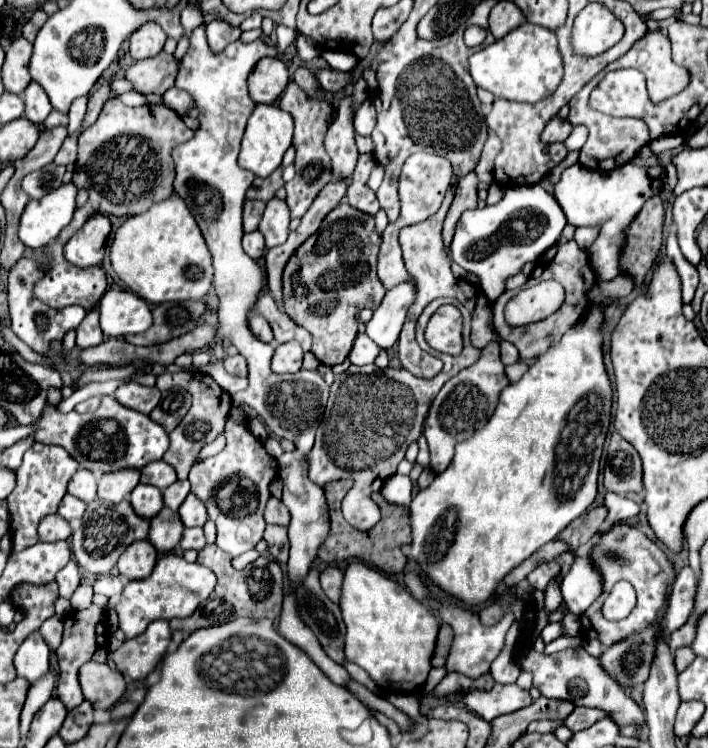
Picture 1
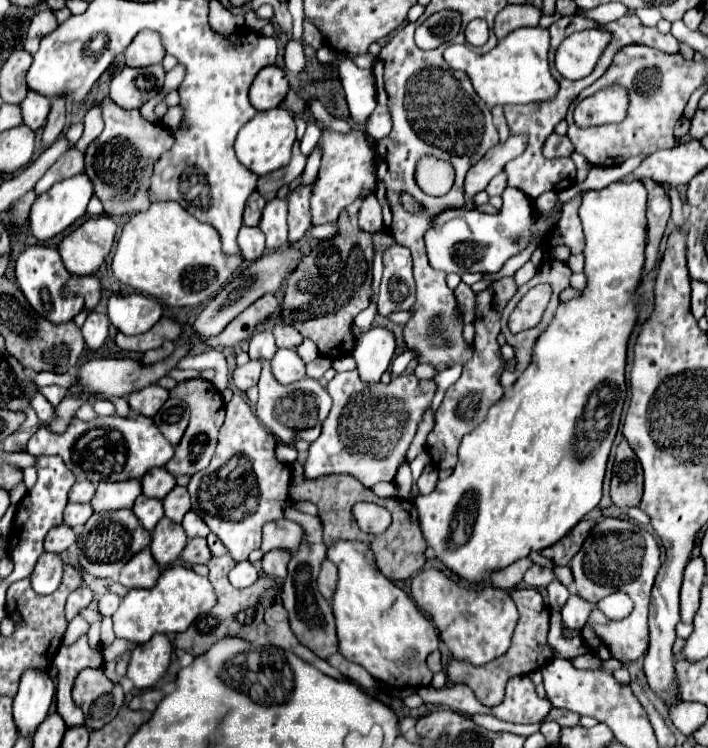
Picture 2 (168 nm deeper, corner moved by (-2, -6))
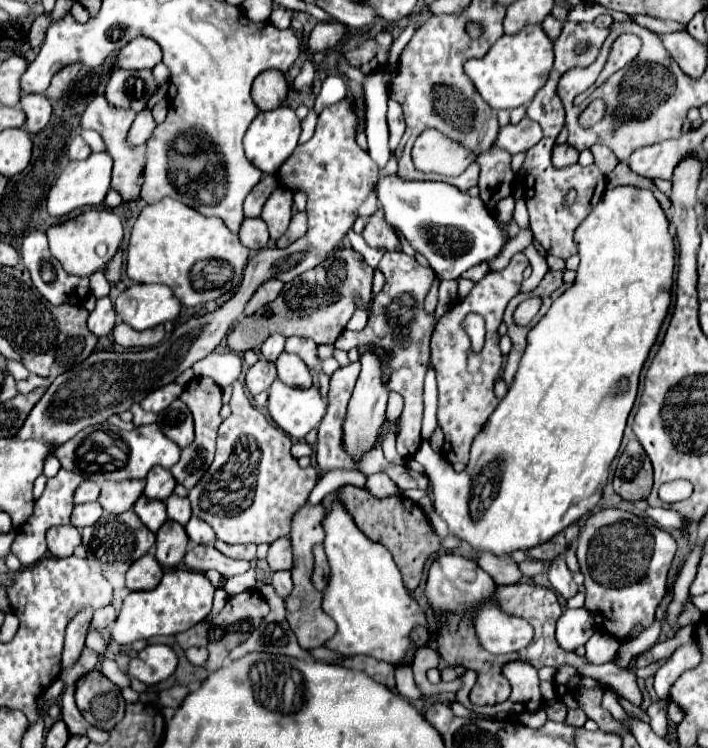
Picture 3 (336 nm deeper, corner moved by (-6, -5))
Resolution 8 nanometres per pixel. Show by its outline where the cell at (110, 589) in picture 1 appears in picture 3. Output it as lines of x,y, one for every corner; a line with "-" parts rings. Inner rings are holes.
112,605
100,608
94,612
90,627
102,631
111,626
116,617
115,608

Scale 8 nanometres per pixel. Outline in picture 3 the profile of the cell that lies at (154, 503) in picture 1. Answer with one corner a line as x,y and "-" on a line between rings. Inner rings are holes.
144,495
134,503
134,511
152,533
156,533
160,525
166,521
166,505
162,501
154,501

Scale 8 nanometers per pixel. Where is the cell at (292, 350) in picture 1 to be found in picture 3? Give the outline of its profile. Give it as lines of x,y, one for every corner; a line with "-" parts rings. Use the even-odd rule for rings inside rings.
286,351
280,353
280,357
276,359
276,369
278,369
278,379
288,387
308,389
312,385
312,375
306,363
294,353
286,353

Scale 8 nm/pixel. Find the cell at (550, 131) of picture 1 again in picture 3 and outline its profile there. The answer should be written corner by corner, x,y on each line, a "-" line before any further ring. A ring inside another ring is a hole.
564,143
564,145
556,145
554,147
554,153
552,153
552,163
560,169
560,167
568,167
568,165
574,165
578,163
578,151

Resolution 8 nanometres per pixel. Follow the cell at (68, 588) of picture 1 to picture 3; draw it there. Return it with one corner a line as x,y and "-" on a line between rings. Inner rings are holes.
86,607
70,621
70,625
66,629
64,651
62,651
62,669
72,667
76,663
76,659
80,659
80,651
84,649
84,641
86,641
86,633
88,633
88,627
90,627
90,619
92,619
92,609

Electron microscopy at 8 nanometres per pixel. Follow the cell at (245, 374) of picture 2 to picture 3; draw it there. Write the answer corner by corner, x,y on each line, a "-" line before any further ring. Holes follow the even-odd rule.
260,359
258,363
254,363
248,373
246,373
246,387
252,395
258,395
262,391
268,391
270,385
276,381
276,367
270,361

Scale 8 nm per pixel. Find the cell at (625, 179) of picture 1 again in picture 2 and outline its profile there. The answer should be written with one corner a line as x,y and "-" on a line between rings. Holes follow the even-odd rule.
640,180
632,182
614,182
602,190
584,190
582,192
582,202
578,208
578,216
582,220
584,236
586,236
586,266
584,274
588,276
588,286
582,292
580,298
574,298
570,302
562,302
556,310
556,316
548,330
538,338
534,352
532,352
532,362
530,366
518,376
514,386
504,392
504,396
490,408
486,420
470,434
466,434
460,442
458,448
458,464
454,472
436,484
436,488
428,496
416,496
414,504
418,508
418,520
420,520
420,530
424,534
426,544
434,550
434,558
440,560
452,574
460,576
462,580
470,584
484,584
490,572
498,572
506,568
508,564
514,564
520,558
526,558
532,550
544,550
552,544
556,544
562,536
566,536
578,522
584,518
592,508
602,498
602,480
604,480
604,470
606,470
606,460
614,442
614,436
618,432
620,424
620,414
622,414
622,404
626,400
626,380
624,380
624,364
626,364
626,342
628,336
634,328
636,322
636,308
634,308
634,298
636,298
636,288
640,282
640,272
644,268
644,248
646,248
646,186

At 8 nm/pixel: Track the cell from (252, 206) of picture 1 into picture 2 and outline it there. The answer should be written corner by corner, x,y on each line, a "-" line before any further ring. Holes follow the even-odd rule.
254,192
248,202
246,202
246,210
244,210
244,226
258,226
260,218
262,218
262,210
264,210
264,198

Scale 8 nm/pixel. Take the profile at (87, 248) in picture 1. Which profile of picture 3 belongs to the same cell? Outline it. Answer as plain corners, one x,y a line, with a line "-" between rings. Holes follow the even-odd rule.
90,209
74,219
48,227
48,241
52,255
62,263
64,271
72,275
92,275
106,267
122,243
122,223
118,215
102,209

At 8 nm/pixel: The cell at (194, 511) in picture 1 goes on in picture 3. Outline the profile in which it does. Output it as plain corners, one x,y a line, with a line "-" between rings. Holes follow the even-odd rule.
190,517
188,525
186,525
186,533
192,543
212,543
216,539
212,527
208,527
208,523
204,523
202,519
196,519
196,517

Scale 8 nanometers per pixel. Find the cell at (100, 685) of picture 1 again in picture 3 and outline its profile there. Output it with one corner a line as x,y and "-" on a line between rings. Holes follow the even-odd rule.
92,671
76,687
76,705
90,725
110,731
124,717
126,701
120,687
100,671

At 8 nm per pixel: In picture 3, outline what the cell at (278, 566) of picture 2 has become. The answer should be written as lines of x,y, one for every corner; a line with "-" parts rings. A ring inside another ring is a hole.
278,571
278,573
272,573
272,587
276,589
276,595
286,599
290,593
292,593
292,577
288,571

